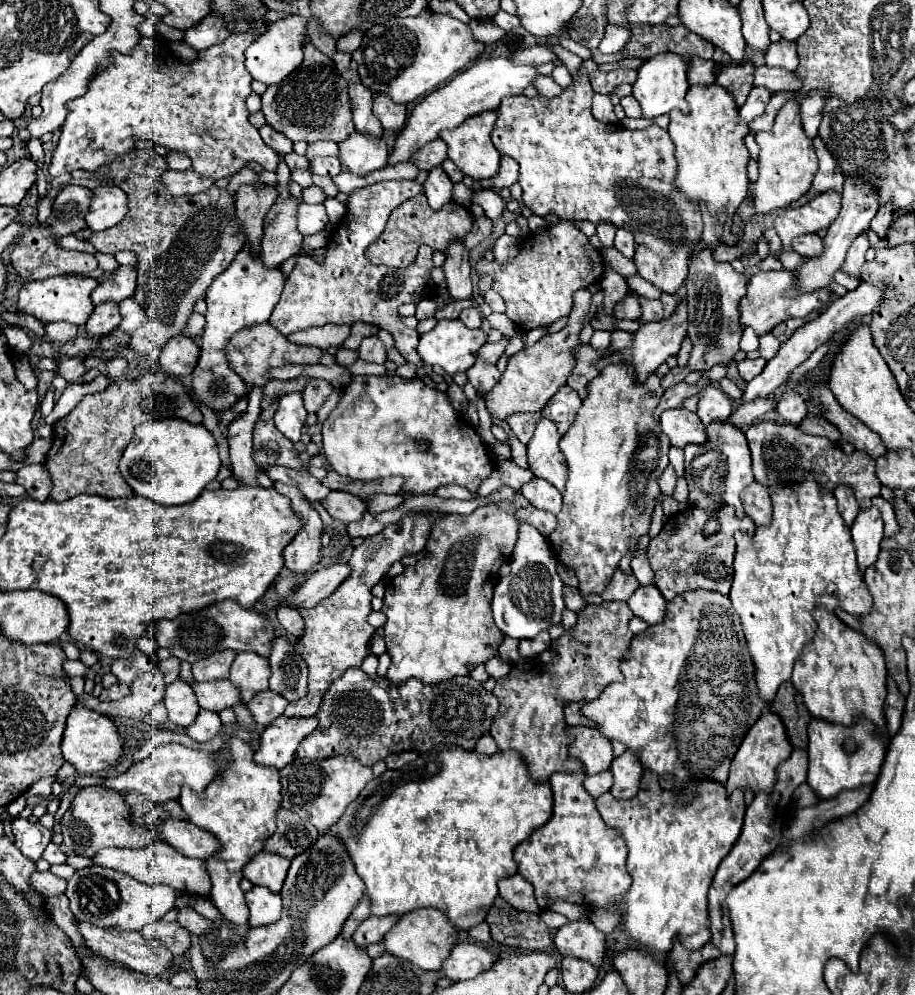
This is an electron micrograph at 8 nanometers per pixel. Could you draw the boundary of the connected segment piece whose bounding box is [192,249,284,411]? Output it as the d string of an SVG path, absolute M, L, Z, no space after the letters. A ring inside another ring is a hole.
M242 249L230 267L220 273L206 291L206 329L202 335L200 357L192 371L192 391L194 395L214 411L230 409L238 399L248 395L248 385L244 379L230 367L226 359L226 345L234 333L264 323L270 319L280 293L284 289L284 275L280 269L266 269L260 259L250 257L248 249Z

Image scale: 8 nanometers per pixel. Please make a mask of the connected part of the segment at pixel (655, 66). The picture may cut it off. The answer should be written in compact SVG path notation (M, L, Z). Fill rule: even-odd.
M674 53L654 55L652 59L648 59L638 69L638 79L632 85L632 93L634 93L634 97L638 99L638 103L642 107L642 117L644 119L654 119L658 115L668 115L672 109L680 109L682 113L688 111L688 105L684 101L684 95L688 91L686 71L688 71L688 59L680 57L680 55L674 55Z

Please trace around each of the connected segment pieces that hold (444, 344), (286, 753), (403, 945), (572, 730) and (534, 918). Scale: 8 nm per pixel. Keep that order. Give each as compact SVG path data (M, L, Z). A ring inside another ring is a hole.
M460 319L454 321L438 321L438 325L430 331L420 335L418 355L426 365L440 367L448 375L468 371L476 361L476 351L486 343L486 333L482 329L468 329Z
M278 717L266 727L266 741L264 741L264 731L260 735L260 745L254 753L254 761L258 765L282 769L284 765L292 763L296 757L298 743L302 737L312 733L318 725L316 717L308 719L288 719L288 717Z
M418 909L400 917L400 921L384 935L384 953L410 961L424 971L438 971L450 955L450 949L456 945L456 937L458 931L448 923L446 915L436 909Z
M568 727L568 733L574 735L570 743L570 755L576 757L588 775L606 771L612 763L612 745L600 735L594 727Z
M502 897L494 899L486 921L490 925L492 939L500 945L546 951L552 945L552 935L538 913L526 913L510 907Z

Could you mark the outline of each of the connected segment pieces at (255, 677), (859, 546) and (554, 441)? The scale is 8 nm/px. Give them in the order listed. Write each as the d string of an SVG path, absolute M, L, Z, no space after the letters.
M242 651L236 655L230 671L230 681L238 687L242 703L248 703L258 691L268 689L270 665L266 657Z
M870 507L868 511L860 511L850 531L858 555L858 569L862 575L866 567L876 563L880 553L880 541L884 537L884 523L880 511L876 507Z
M544 415L536 423L536 431L528 443L528 461L530 469L536 477L550 481L560 493L566 483L566 461L562 451L558 449L560 435L556 433L556 425L550 423Z

